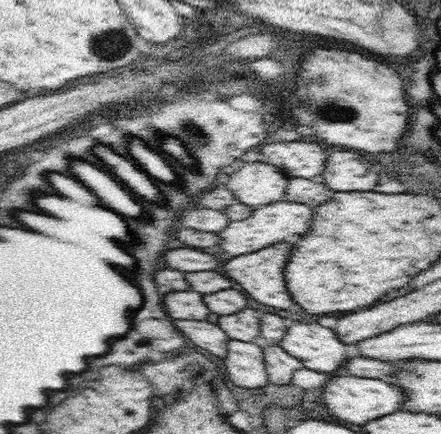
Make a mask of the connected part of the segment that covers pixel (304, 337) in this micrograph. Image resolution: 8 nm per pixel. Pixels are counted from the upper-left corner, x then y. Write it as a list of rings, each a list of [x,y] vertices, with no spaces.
[[[294,323],[279,346],[299,359],[306,369],[328,375],[344,366],[348,359],[348,345],[344,345],[332,329],[320,327],[318,323]]]

